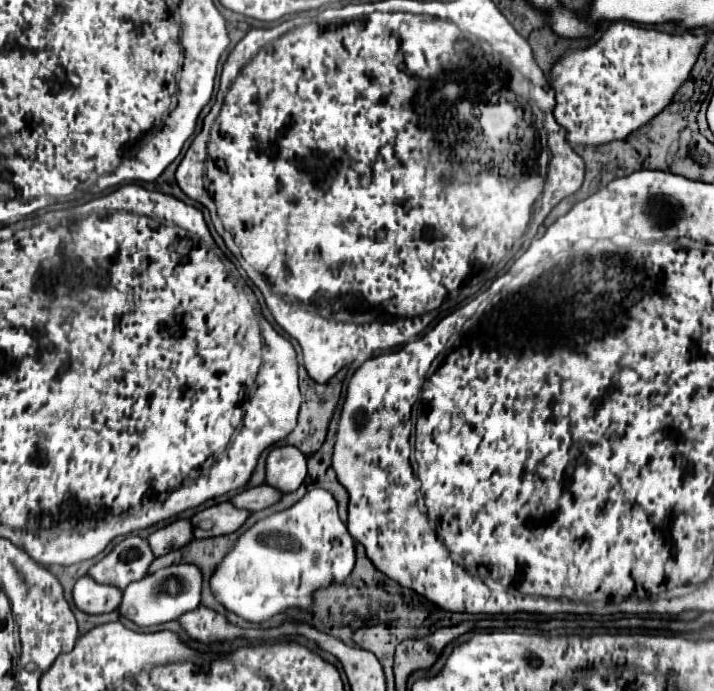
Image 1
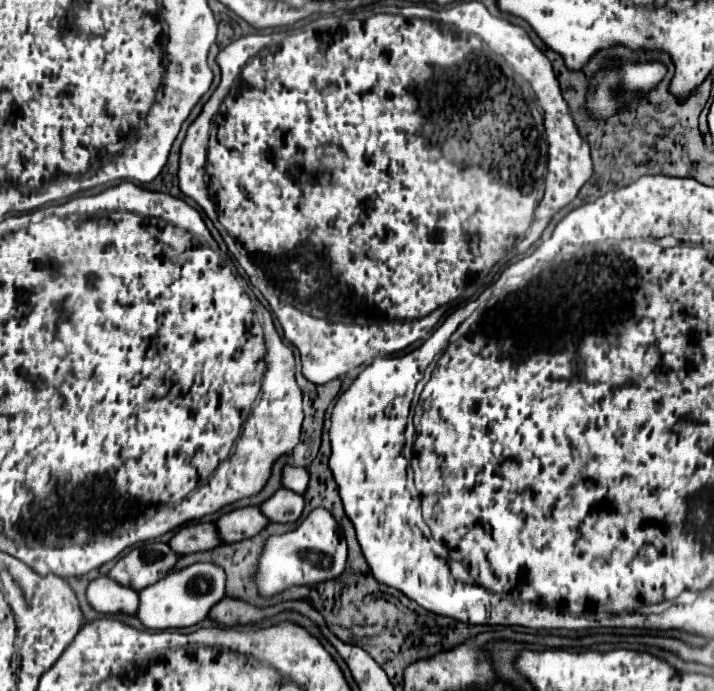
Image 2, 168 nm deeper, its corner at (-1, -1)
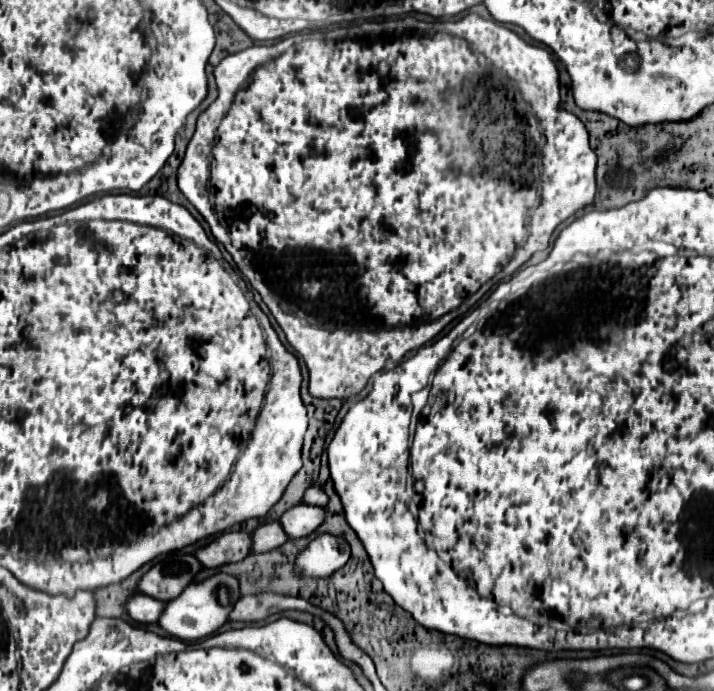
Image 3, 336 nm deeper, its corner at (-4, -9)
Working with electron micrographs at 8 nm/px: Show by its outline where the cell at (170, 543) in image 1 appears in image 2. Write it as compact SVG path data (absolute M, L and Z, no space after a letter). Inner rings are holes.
M197 522L191 526L181 528L169 542L169 546L179 552L181 556L193 554L193 552L205 552L211 548L217 548L221 542L221 536L217 536L217 526L211 522Z

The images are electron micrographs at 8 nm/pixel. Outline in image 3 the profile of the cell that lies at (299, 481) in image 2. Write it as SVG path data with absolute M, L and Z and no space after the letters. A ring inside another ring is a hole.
M310 486L310 488L304 492L304 502L306 502L306 504L312 504L312 506L326 506L328 496L320 490L320 486Z

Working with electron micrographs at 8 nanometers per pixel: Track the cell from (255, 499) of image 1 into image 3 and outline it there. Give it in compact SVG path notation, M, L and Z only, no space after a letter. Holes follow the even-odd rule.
M298 504L290 510L286 510L280 518L280 524L288 538L302 538L312 534L324 520L324 508Z

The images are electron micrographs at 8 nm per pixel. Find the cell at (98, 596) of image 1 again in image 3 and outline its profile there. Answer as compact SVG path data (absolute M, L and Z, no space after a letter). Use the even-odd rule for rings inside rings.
M132 594L128 596L126 604L124 604L128 616L140 624L152 624L158 620L160 610L164 608L164 602L146 596L146 594Z

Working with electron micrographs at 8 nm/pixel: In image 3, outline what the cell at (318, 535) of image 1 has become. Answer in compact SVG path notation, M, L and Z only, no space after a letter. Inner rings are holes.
M318 534L294 560L294 572L302 578L328 578L350 558L350 546L334 534Z

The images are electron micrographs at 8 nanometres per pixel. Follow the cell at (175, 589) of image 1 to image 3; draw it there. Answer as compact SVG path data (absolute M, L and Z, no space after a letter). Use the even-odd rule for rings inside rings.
M214 574L202 582L192 582L188 584L188 588L184 588L184 592L172 600L166 602L164 612L160 612L158 624L174 638L184 640L184 642L194 642L194 640L202 640L206 636L210 636L212 632L216 632L226 620L230 610L234 608L234 604L240 598L240 590L238 590L238 580L230 574Z

